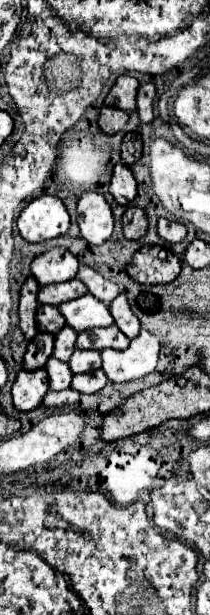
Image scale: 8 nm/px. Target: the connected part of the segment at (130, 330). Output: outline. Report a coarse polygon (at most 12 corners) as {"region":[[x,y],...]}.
{"region":[[126,295],[110,303],[116,327],[134,339],[140,321],[132,313]]}

